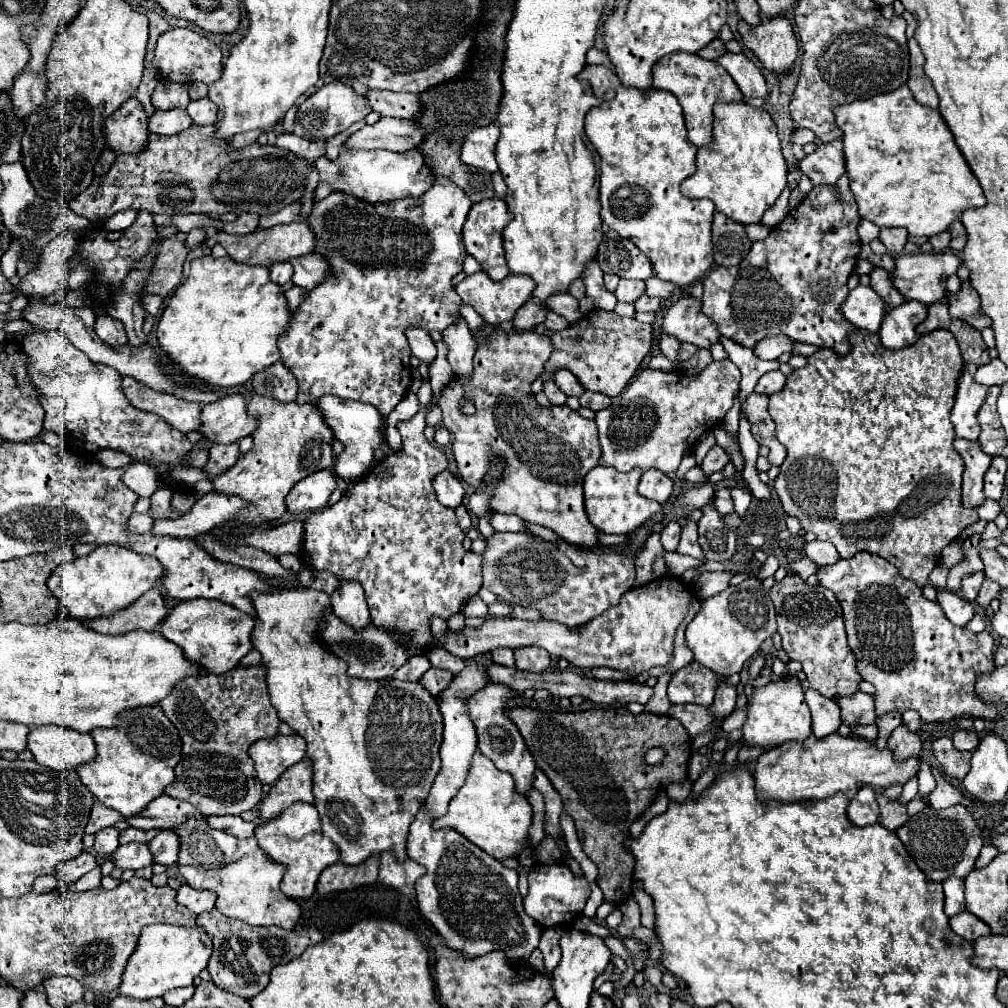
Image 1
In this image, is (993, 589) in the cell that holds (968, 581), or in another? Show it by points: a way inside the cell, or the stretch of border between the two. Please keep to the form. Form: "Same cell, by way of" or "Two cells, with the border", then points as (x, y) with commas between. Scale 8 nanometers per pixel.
Two cells, with the border (975, 601), (978, 598), (978, 593), (980, 592), (982, 583), (984, 582), (985, 578)

